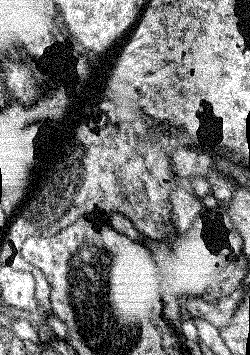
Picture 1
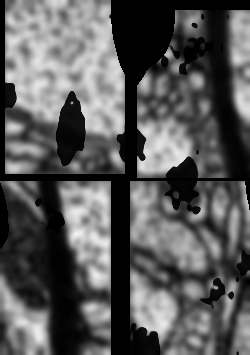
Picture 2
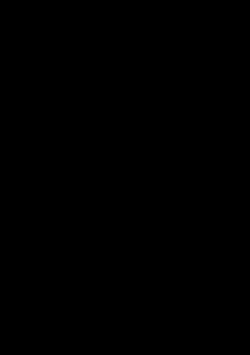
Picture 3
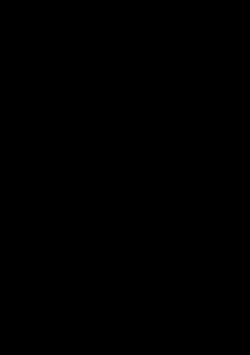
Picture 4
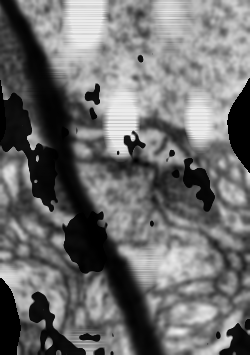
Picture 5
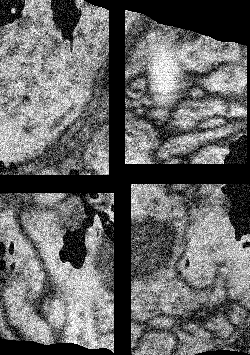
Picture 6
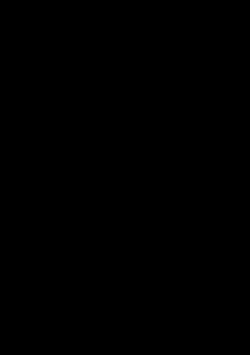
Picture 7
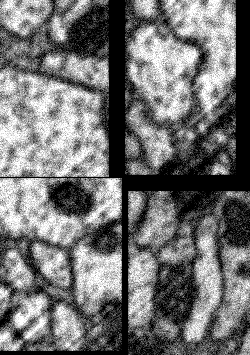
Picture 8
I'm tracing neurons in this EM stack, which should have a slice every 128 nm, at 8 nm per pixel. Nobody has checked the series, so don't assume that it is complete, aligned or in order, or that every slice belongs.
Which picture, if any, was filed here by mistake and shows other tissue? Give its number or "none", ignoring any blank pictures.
8

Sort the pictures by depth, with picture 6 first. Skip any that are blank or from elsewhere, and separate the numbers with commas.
6, 1, 2, 5

